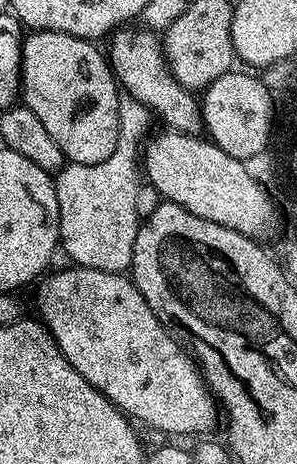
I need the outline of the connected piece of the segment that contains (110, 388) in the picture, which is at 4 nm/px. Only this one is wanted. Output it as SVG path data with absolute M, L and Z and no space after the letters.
M70 268L48 272L38 282L39 290L35 293L38 320L50 331L67 362L132 422L148 425L159 433L210 434L207 432L218 421L220 424L221 410L203 382L203 374L194 357L171 336L157 315L153 315L149 303L145 303L145 295L137 291L134 280L121 273L100 269Z

